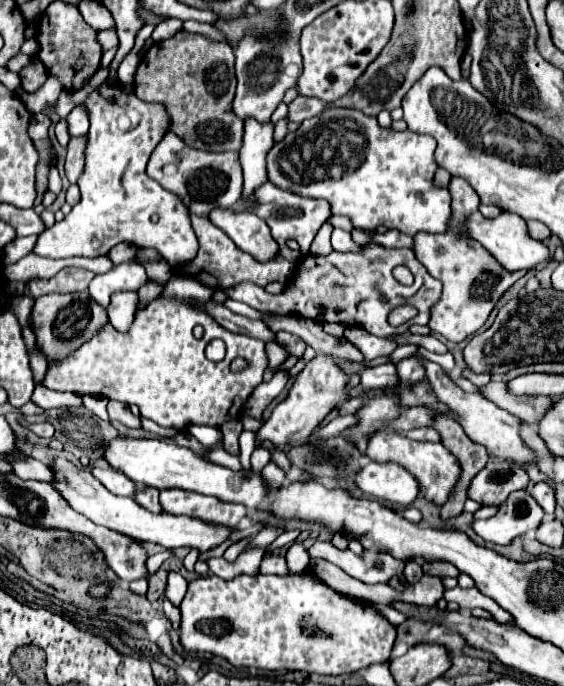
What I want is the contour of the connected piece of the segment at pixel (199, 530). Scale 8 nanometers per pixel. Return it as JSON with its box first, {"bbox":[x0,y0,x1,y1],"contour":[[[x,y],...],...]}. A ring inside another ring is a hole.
{"bbox":[54,459,234,553],"contour":[[[66,459],[54,461],[54,475],[56,475],[54,487],[60,491],[60,495],[64,495],[64,499],[68,499],[68,503],[74,511],[82,513],[96,525],[108,527],[112,531],[120,531],[124,535],[132,535],[132,539],[140,539],[144,543],[152,541],[166,549],[176,549],[176,547],[186,545],[186,547],[192,547],[192,549],[198,549],[204,553],[208,549],[222,545],[234,533],[234,527],[228,527],[224,523],[208,523],[204,519],[188,517],[188,515],[170,515],[170,513],[156,515],[156,513],[144,511],[144,507],[140,507],[132,497],[112,495],[98,479],[94,479],[94,475],[76,469]]]}

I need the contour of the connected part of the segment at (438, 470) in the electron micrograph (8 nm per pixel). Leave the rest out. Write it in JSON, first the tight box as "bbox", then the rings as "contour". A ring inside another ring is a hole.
{"bbox":[366,431,460,505],"contour":[[[380,431],[380,435],[372,435],[372,439],[368,439],[368,441],[370,443],[368,443],[366,455],[372,461],[402,465],[418,481],[420,497],[428,499],[434,505],[444,503],[444,499],[448,497],[448,491],[452,489],[452,483],[456,483],[456,475],[460,473],[460,465],[456,463],[456,457],[442,443],[410,441],[406,437],[400,437],[396,433],[388,433],[388,431]]]}

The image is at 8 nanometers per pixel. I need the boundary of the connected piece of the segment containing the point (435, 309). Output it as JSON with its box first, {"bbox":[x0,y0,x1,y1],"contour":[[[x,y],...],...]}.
{"bbox":[414,233,526,343],"contour":[[[416,233],[414,237],[414,255],[416,259],[428,269],[428,273],[442,281],[442,293],[440,293],[440,299],[430,307],[430,321],[428,321],[428,327],[432,333],[440,333],[444,335],[448,341],[454,341],[454,343],[460,343],[464,341],[468,335],[476,333],[488,319],[490,311],[494,309],[494,305],[498,303],[498,299],[506,293],[506,289],[510,289],[520,277],[526,275],[526,269],[520,269],[520,271],[508,271],[504,269],[500,263],[496,263],[496,259],[492,257],[490,251],[486,251],[476,239],[472,239],[468,233]]]}

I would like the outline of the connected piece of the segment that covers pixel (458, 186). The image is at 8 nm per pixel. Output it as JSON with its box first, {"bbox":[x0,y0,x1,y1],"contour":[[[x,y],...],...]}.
{"bbox":[448,177,480,225],"contour":[[[452,177],[448,189],[452,195],[452,221],[454,221],[454,225],[464,225],[464,221],[474,211],[478,211],[480,197],[476,195],[476,191],[472,191],[472,187],[468,183],[464,183],[462,179],[456,179],[456,177]]]}

